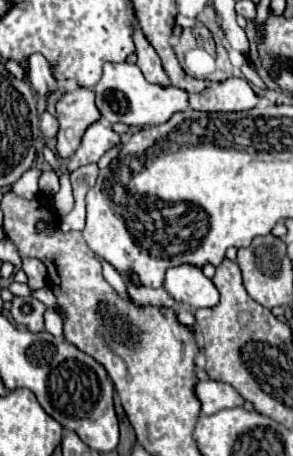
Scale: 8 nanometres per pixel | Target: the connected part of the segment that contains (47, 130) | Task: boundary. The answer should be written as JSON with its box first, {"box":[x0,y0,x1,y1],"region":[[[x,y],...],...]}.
{"box":[41,112,57,138],"region":[[[49,112],[41,116],[41,132],[45,138],[57,138],[57,118]]]}

